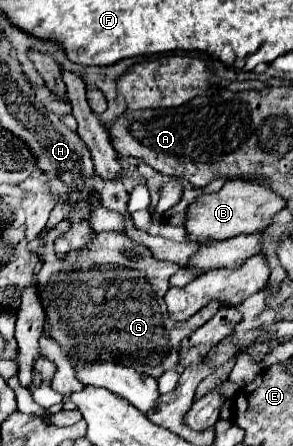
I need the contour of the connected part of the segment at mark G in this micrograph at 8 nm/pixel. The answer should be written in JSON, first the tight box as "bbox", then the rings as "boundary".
{"bbox":[35,221,219,379],"boundary":[[[61,221],[53,231],[43,235],[43,247],[35,249],[43,257],[43,267],[35,277],[49,323],[49,337],[65,351],[77,349],[87,359],[115,361],[155,379],[175,369],[181,341],[205,325],[219,311],[219,303],[211,301],[189,321],[177,323],[169,317],[163,301],[169,277],[179,269],[177,263],[157,261],[143,247],[137,253],[139,261],[131,261],[127,257],[127,253],[135,253],[131,241],[123,233],[113,231],[97,233],[93,249],[71,253],[61,261],[55,257],[53,241],[67,229],[69,223]]]}

